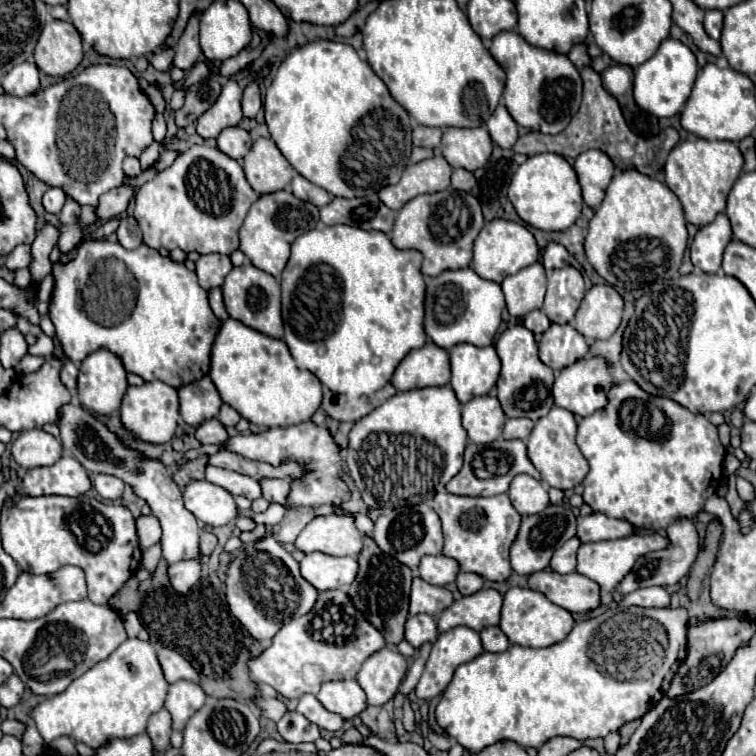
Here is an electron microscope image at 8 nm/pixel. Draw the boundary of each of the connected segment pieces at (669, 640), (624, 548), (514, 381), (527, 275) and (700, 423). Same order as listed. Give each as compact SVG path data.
M613 607L607 609L603 615L595 617L595 619L587 619L581 623L575 623L573 631L567 635L565 641L545 647L545 649L531 649L531 647L521 647L521 645L511 645L507 651L503 653L481 653L475 659L463 663L457 671L453 681L449 683L449 687L443 691L441 701L435 709L435 719L437 725L451 737L455 739L459 745L463 745L465 751L469 751L471 755L477 755L477 751L483 751L485 747L501 741L501 739L509 739L515 741L521 747L535 747L539 749L541 743L547 743L549 739L557 737L557 735L565 735L565 737L573 737L579 741L585 741L589 737L605 737L611 731L619 731L625 723L635 721L639 717L643 717L649 709L653 709L657 705L657 701L665 695L665 691L669 689L669 683L673 679L673 675L677 673L681 661L685 659L685 649L687 649L687 611L683 607L679 609L643 609L643 607Z
M641 531L641 533L635 533L627 539L615 539L615 541L599 541L599 543L581 543L579 547L579 553L577 553L577 573L593 579L599 587L601 587L601 607L607 607L613 603L613 593L617 589L617 585L621 583L621 579L633 569L633 563L641 557L641 555L647 555L649 551L661 551L669 547L669 537L663 537L655 531Z
M525 325L505 329L495 341L495 351L501 359L501 375L497 381L497 399L507 417L529 417L537 421L553 407L553 371L537 357L537 343Z
M537 261L515 275L505 277L501 283L506 302L506 308L513 317L525 317L533 309L541 309L545 297L545 271Z
M621 381L609 389L609 403L577 423L577 445L589 461L589 473L583 479L583 499L593 511L625 519L641 529L667 529L677 517L697 515L705 501L715 493L723 475L725 447L719 441L717 427L705 415L691 413L679 403L645 393L635 381Z

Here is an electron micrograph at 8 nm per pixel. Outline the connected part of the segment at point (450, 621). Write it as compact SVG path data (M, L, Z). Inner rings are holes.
M481 589L475 595L461 597L451 607L447 607L437 617L437 629L449 631L453 627L465 625L473 631L481 631L491 625L499 625L501 621L503 597L495 589Z

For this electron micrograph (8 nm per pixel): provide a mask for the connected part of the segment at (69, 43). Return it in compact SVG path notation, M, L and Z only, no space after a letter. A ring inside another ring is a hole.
M51 21L43 27L35 47L35 65L51 75L63 77L77 69L83 59L81 35L67 21Z

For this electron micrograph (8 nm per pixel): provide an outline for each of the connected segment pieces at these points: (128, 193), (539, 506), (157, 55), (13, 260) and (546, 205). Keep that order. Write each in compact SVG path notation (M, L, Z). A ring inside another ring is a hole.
M127 181L121 187L117 187L117 189L109 191L109 193L105 193L105 195L101 195L99 207L97 207L99 221L105 223L105 221L109 221L109 219L113 219L113 217L117 217L121 213L125 213L125 209L127 209L127 205L129 205L129 201L131 201L133 195L135 195L135 189Z
M517 475L509 487L509 499L521 515L541 513L549 505L547 487L531 475Z
M159 49L151 55L151 65L157 69L157 71L167 71L171 67L171 61L173 61L173 49Z
M19 245L7 255L7 269L23 269L31 261L31 247L29 245Z
M541 153L529 157L513 175L509 185L509 201L513 203L517 215L531 227L543 231L565 231L569 229L581 213L581 187L573 167L555 153Z

